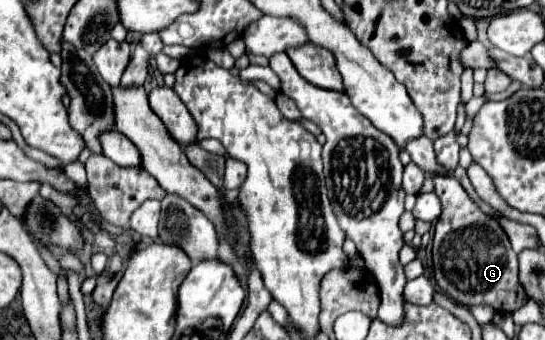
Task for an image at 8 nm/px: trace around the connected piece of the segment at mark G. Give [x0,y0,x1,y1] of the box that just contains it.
[432,174,528,312]

